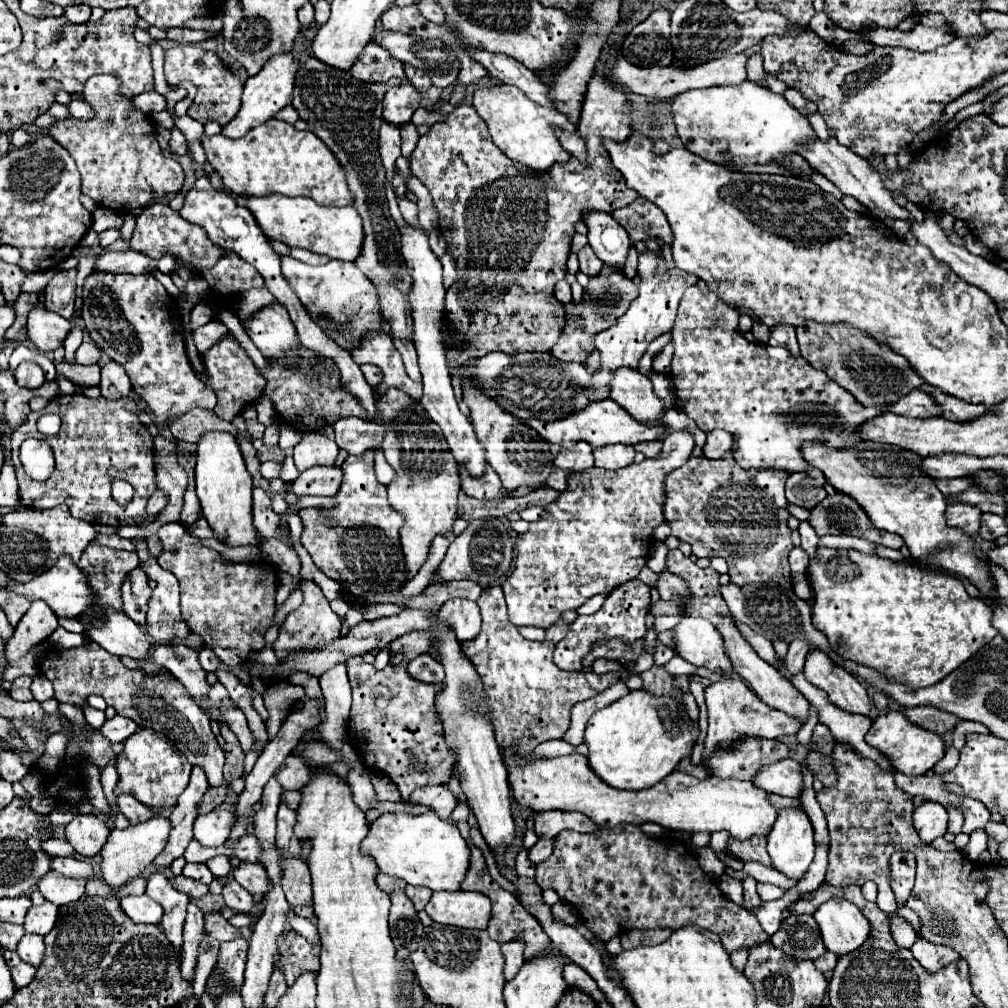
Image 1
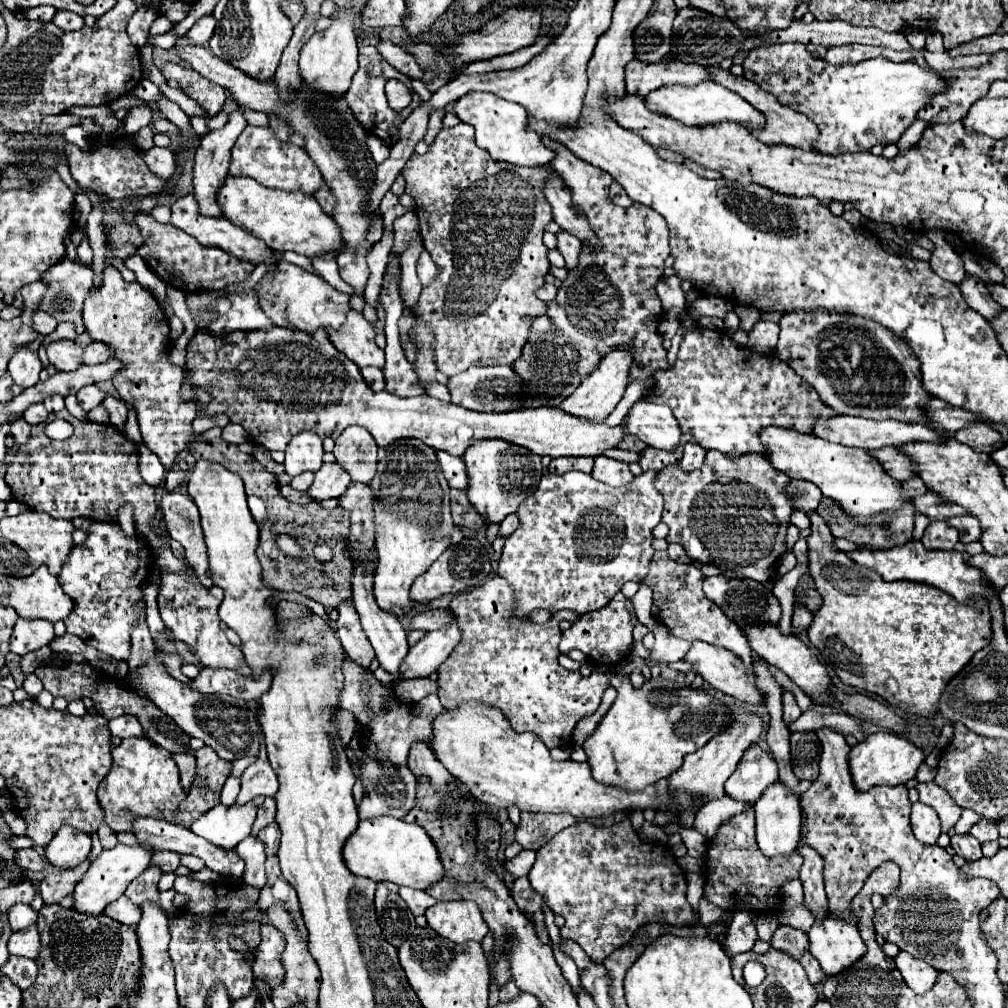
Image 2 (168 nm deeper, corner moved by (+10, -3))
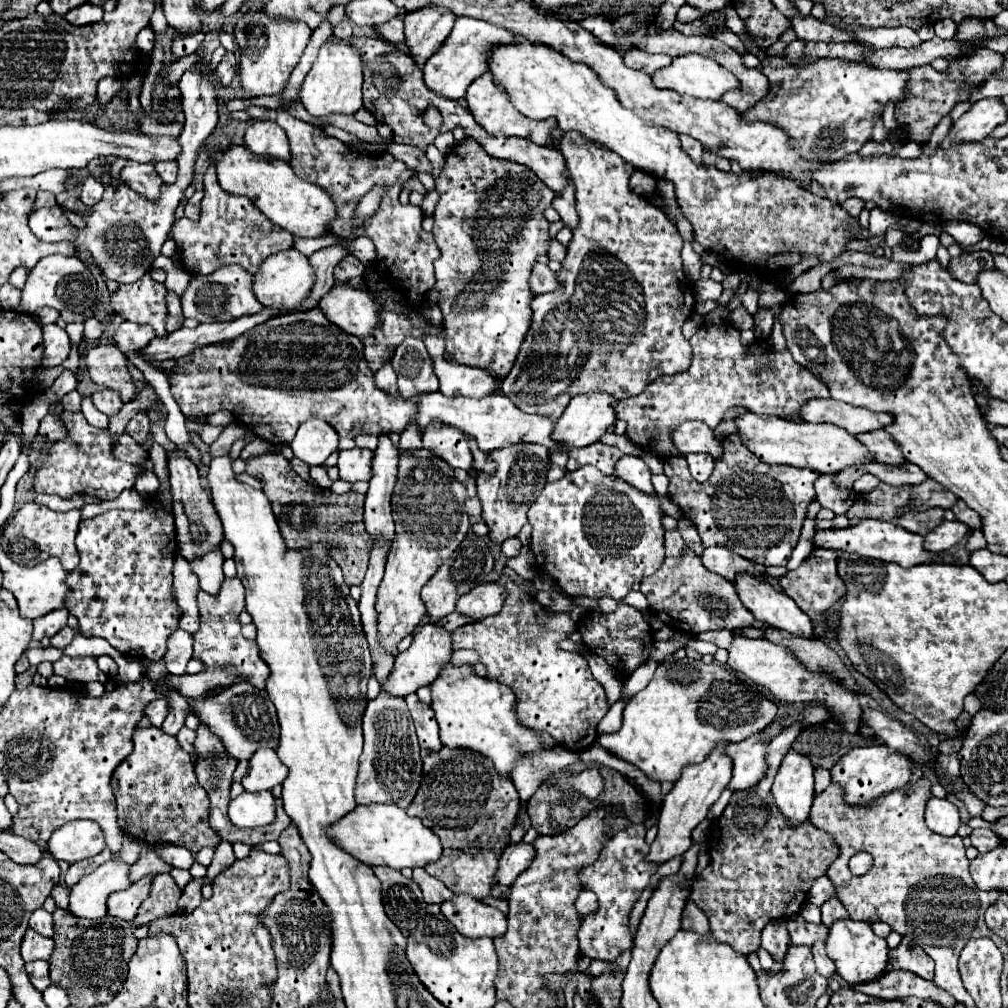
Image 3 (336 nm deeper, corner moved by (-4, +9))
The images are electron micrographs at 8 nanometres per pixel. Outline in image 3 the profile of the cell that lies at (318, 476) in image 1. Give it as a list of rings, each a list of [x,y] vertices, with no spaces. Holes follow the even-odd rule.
[[[348,449],[340,451],[338,457],[338,469],[340,469],[340,479],[344,481],[370,481],[370,461],[374,459],[374,453],[370,449]]]

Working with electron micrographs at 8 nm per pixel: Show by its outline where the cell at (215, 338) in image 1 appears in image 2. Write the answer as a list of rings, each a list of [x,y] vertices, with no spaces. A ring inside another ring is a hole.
[[[272,327],[272,329],[264,329],[264,331],[230,333],[230,335],[226,335],[226,337],[214,337],[214,335],[210,335],[210,333],[200,333],[200,331],[198,331],[198,333],[190,339],[190,343],[188,343],[186,367],[192,371],[192,379],[190,379],[190,381],[184,379],[184,387],[182,387],[184,399],[196,401],[196,395],[194,395],[192,389],[190,389],[190,383],[204,387],[204,389],[212,395],[212,403],[204,409],[204,415],[212,417],[212,415],[216,415],[216,413],[226,413],[226,415],[230,417],[232,423],[242,425],[242,427],[250,433],[250,441],[252,441],[252,443],[264,445],[268,451],[284,451],[286,445],[288,445],[288,441],[290,441],[296,433],[302,433],[304,429],[316,431],[320,437],[332,437],[332,439],[336,439],[348,425],[360,425],[360,427],[366,427],[366,429],[372,433],[372,437],[376,439],[376,443],[378,443],[380,447],[386,447],[386,445],[390,445],[392,441],[396,441],[396,439],[400,439],[400,437],[416,437],[416,439],[422,439],[422,441],[424,441],[426,445],[430,445],[432,449],[436,449],[436,451],[448,451],[448,453],[452,453],[454,457],[460,457],[460,455],[466,451],[466,447],[470,447],[470,445],[472,445],[474,441],[478,441],[478,439],[504,439],[504,441],[512,441],[512,443],[516,443],[516,445],[522,445],[522,447],[530,449],[530,451],[536,453],[536,455],[550,455],[550,457],[560,457],[560,455],[564,455],[564,457],[580,457],[580,455],[592,455],[592,457],[596,457],[596,455],[602,455],[602,453],[608,451],[608,449],[618,447],[620,441],[624,439],[624,427],[622,427],[622,425],[610,427],[606,421],[584,421],[584,417],[582,417],[582,419],[580,419],[580,417],[568,417],[568,413],[564,413],[560,407],[520,409],[520,411],[508,411],[508,413],[478,413],[478,411],[468,411],[468,409],[464,409],[464,407],[456,407],[456,405],[452,405],[452,403],[442,403],[442,401],[432,399],[432,397],[428,397],[428,395],[408,397],[408,399],[406,399],[406,397],[394,397],[394,395],[388,393],[388,391],[376,391],[376,393],[374,393],[374,391],[368,387],[368,383],[364,381],[364,377],[360,375],[358,365],[352,363],[344,353],[340,353],[340,351],[330,343],[326,331],[318,331],[318,333],[310,335],[310,333],[304,333],[304,331],[290,331],[290,329],[284,329],[284,327]]]

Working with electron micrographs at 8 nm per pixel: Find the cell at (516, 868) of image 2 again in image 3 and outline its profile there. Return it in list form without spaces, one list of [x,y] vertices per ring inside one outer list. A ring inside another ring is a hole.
[[[516,843],[516,845],[508,845],[500,857],[500,865],[498,865],[498,873],[494,875],[494,889],[492,889],[492,897],[504,897],[506,891],[510,889],[510,885],[514,883],[514,879],[526,871],[526,867],[530,867],[534,859],[534,849],[528,843]]]

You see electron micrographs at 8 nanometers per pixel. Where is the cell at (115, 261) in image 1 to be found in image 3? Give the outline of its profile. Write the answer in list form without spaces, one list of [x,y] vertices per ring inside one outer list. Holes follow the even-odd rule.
[[[50,255],[50,257],[44,257],[42,261],[38,261],[38,265],[34,265],[34,269],[30,269],[18,311],[32,315],[40,307],[54,307],[58,311],[70,309],[74,313],[82,313],[96,301],[96,295],[98,295],[96,279],[94,279],[92,271],[78,257]]]

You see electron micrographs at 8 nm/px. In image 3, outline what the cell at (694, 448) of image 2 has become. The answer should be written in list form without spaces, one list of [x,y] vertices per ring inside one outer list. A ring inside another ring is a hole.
[[[706,453],[686,455],[686,461],[688,461],[688,469],[690,469],[690,473],[692,473],[692,477],[694,477],[696,481],[706,481],[706,479],[712,475],[714,459],[708,457]]]

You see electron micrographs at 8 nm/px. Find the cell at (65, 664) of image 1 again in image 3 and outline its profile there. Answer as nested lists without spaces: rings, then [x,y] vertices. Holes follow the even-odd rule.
[[[62,657],[60,661],[54,663],[54,673],[64,677],[66,681],[78,681],[78,683],[88,683],[88,681],[100,681],[108,683],[108,675],[104,675],[98,669],[96,657]]]

